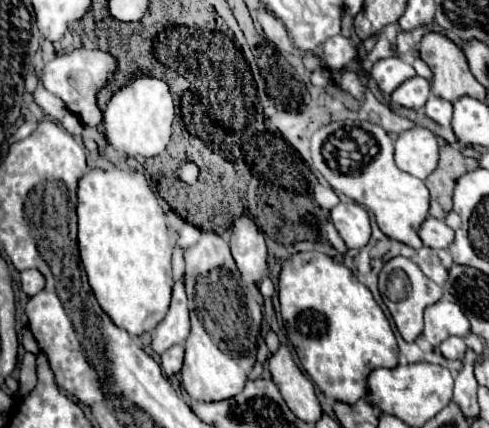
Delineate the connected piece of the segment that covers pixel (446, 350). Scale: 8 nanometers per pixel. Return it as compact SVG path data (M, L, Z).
M447 337L447 339L439 345L439 351L441 351L441 355L443 355L445 359L459 359L459 361L463 361L467 347L465 347L463 337Z

